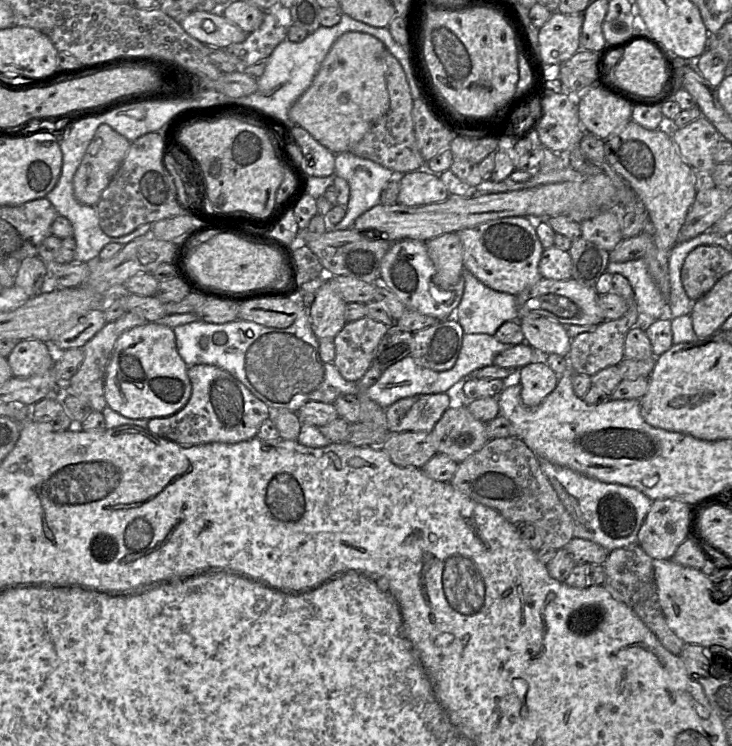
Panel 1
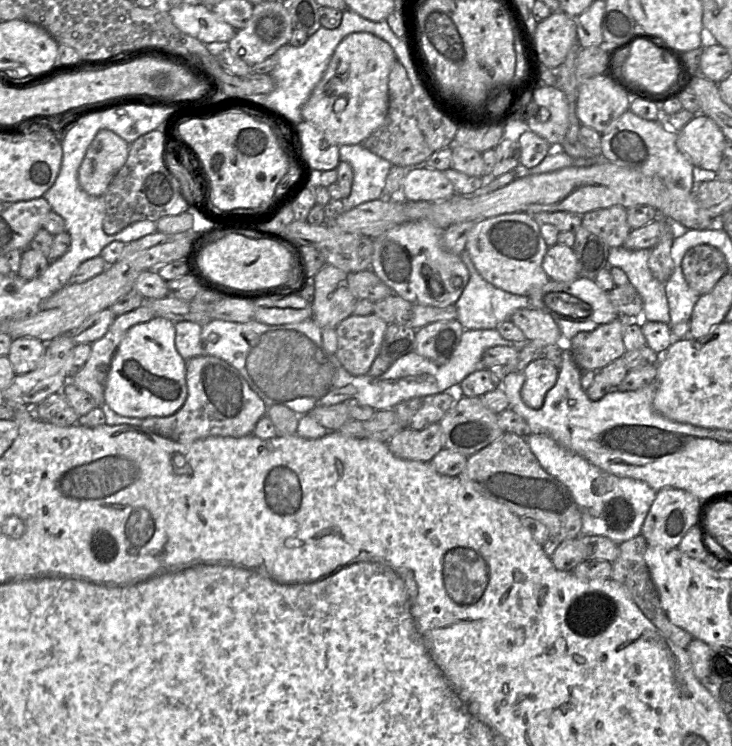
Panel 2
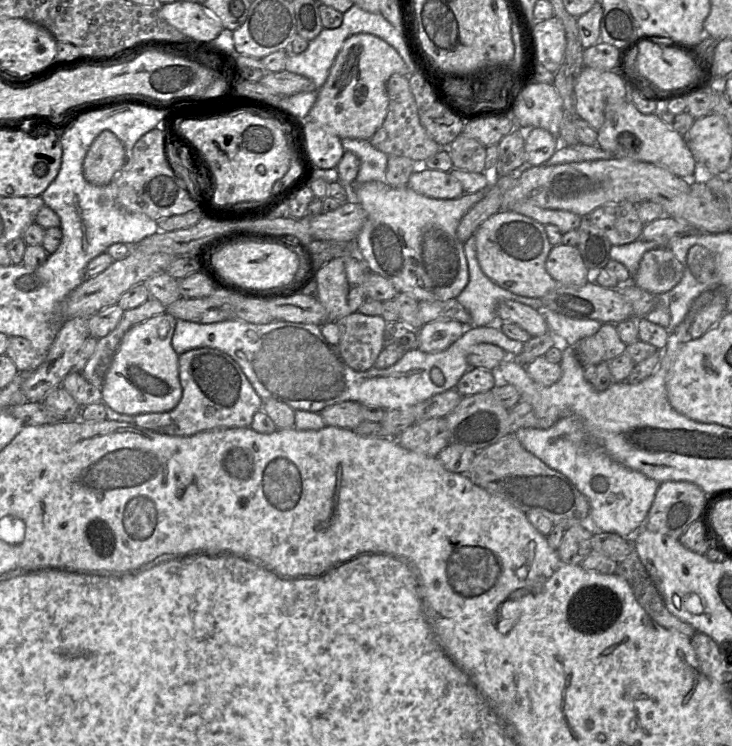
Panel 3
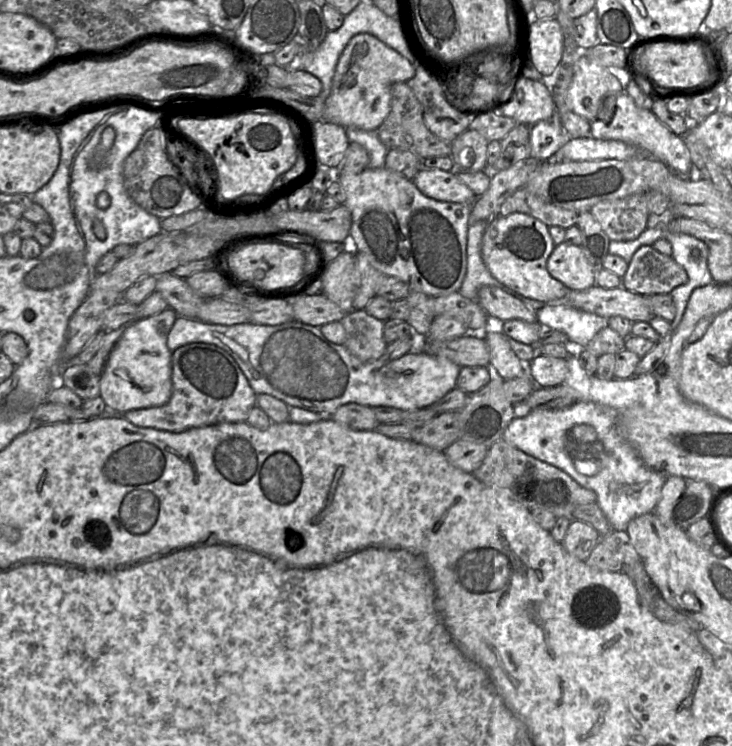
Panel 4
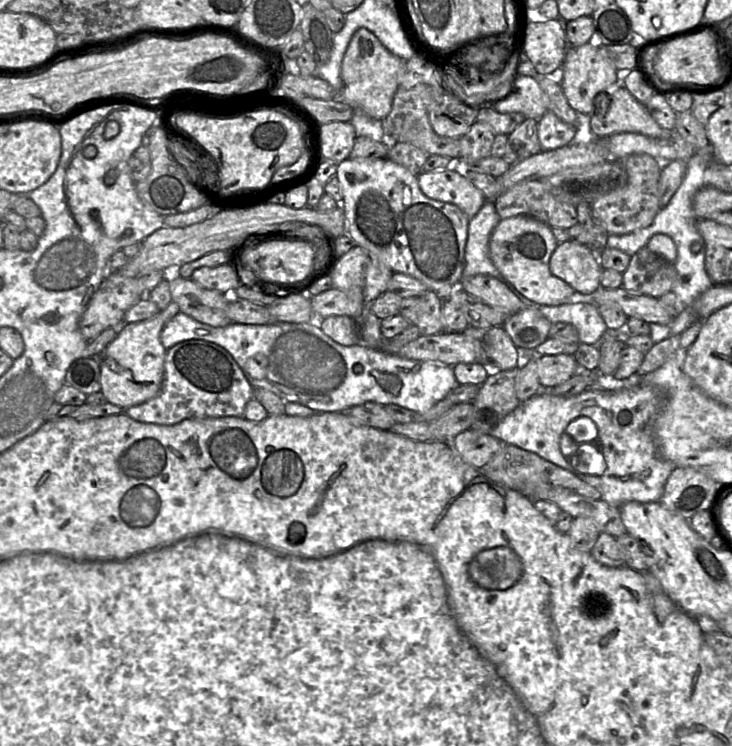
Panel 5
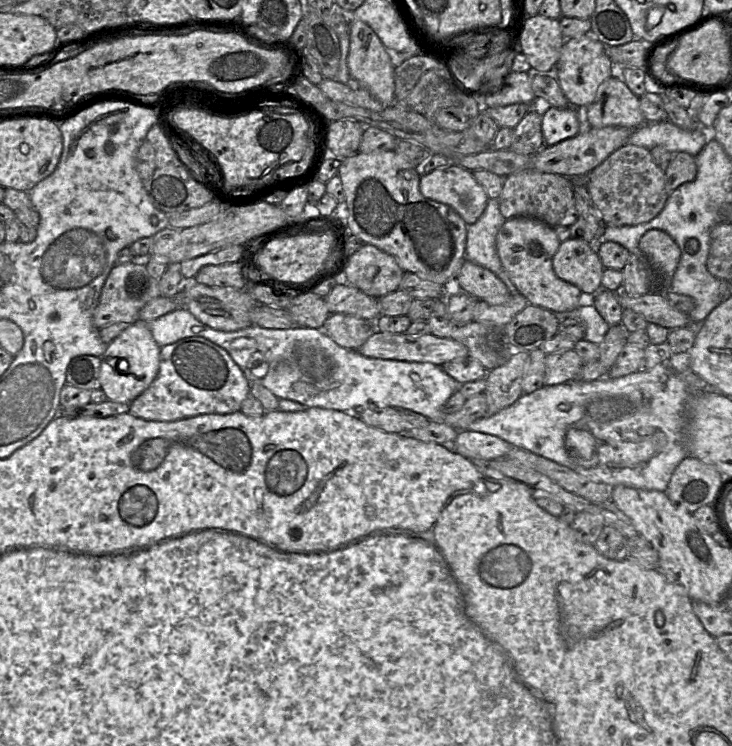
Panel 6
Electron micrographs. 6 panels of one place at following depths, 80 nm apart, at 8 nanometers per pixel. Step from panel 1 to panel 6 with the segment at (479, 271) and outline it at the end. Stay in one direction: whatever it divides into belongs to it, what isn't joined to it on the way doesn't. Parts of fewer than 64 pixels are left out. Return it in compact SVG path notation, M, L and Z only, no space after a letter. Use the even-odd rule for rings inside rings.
M530 216L506 219L496 237L500 261L519 293L528 300L528 303L554 313L573 310L586 299L578 287L559 278L554 272L552 260L560 243L554 227Z

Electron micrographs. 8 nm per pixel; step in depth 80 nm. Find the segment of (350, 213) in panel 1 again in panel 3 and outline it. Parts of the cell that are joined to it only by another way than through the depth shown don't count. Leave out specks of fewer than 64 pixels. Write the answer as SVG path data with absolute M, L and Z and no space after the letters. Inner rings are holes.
M342 139L345 151L353 152L360 159L360 170L356 177L356 185L370 181L385 182L388 155L376 149L369 140Z

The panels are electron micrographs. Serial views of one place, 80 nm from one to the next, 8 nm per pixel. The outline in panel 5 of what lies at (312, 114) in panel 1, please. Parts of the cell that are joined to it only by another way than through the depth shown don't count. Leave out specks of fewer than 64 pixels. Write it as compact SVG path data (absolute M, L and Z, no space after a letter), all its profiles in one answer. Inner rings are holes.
M359 28L351 38L342 60L343 87L339 92L339 98L355 111L362 111L376 120L383 120L392 109L401 66L400 57L393 55L371 31Z

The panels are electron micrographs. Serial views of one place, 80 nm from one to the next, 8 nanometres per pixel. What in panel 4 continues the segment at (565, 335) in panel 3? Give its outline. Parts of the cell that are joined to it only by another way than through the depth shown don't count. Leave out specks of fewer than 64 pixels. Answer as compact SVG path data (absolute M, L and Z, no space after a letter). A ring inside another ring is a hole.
M561 302L546 303L536 311L543 328L564 332L572 349L582 349L607 325L607 319Z

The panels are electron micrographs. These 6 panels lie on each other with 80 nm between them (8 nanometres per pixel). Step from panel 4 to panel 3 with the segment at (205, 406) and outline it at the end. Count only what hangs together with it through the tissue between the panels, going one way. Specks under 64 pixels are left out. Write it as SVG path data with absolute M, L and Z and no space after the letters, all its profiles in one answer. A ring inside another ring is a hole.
M209 347L196 348L179 355L178 364L182 386L178 405L168 412L132 415L136 426L171 436L192 436L214 429L250 427L255 413L262 410L263 400L228 354Z

